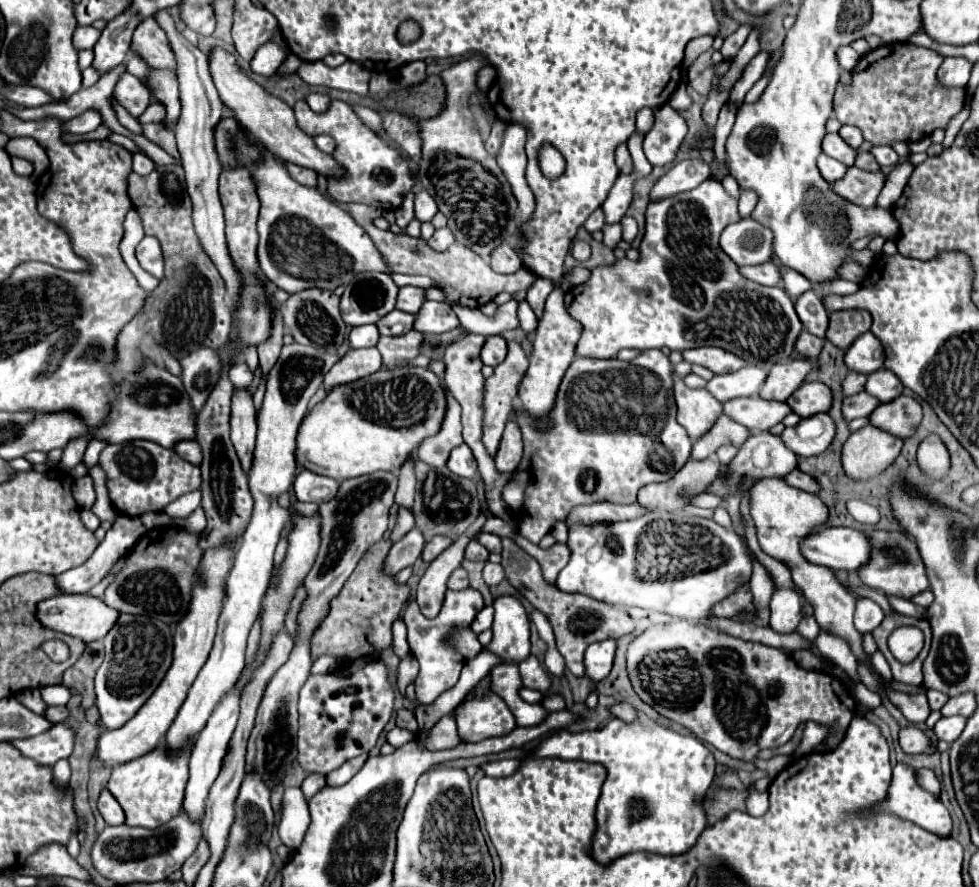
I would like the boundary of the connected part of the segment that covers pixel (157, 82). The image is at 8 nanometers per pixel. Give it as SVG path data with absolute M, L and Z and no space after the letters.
M161 69L159 73L149 73L145 85L153 91L153 97L165 105L167 125L175 125L181 115L181 99L179 99L179 83L177 75L171 69Z

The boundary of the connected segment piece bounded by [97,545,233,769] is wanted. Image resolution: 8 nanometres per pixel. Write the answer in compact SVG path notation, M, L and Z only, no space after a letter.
M223 545L223 547L217 547L217 549L207 549L205 551L203 561L199 565L199 575L203 577L203 583L195 585L193 601L189 605L189 613L175 627L175 635L173 635L175 651L173 651L173 663L171 663L169 671L165 673L163 681L155 689L155 693L145 701L145 705L135 713L135 717L129 723L125 723L119 729L105 731L97 741L97 759L105 767L113 769L115 765L129 763L129 761L133 761L141 755L151 753L153 749L157 749L163 743L167 729L171 727L173 719L177 717L177 711L183 705L189 687L193 685L197 673L205 665L205 661L209 657L209 651L213 647L213 639L215 639L215 631L217 631L217 619L219 619L219 613L221 613L223 587L225 587L225 577L229 573L229 565L233 565L233 547L231 545Z

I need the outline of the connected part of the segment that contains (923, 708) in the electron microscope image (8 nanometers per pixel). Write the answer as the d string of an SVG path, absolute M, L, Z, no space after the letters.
M887 689L887 695L891 697L893 705L899 707L899 709L903 711L903 715L905 715L911 723L915 723L915 725L917 725L917 723L923 723L923 721L929 717L929 713L931 713L925 693L921 693L921 697L907 697L907 695L903 695L903 693L897 693L897 691Z

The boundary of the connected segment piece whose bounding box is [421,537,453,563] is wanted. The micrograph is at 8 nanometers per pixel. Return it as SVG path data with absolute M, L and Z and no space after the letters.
M433 537L427 545L425 545L425 549L423 549L423 553L421 553L421 559L425 561L425 563L431 563L439 553L443 553L449 545L451 545L453 541L449 541L449 537Z

